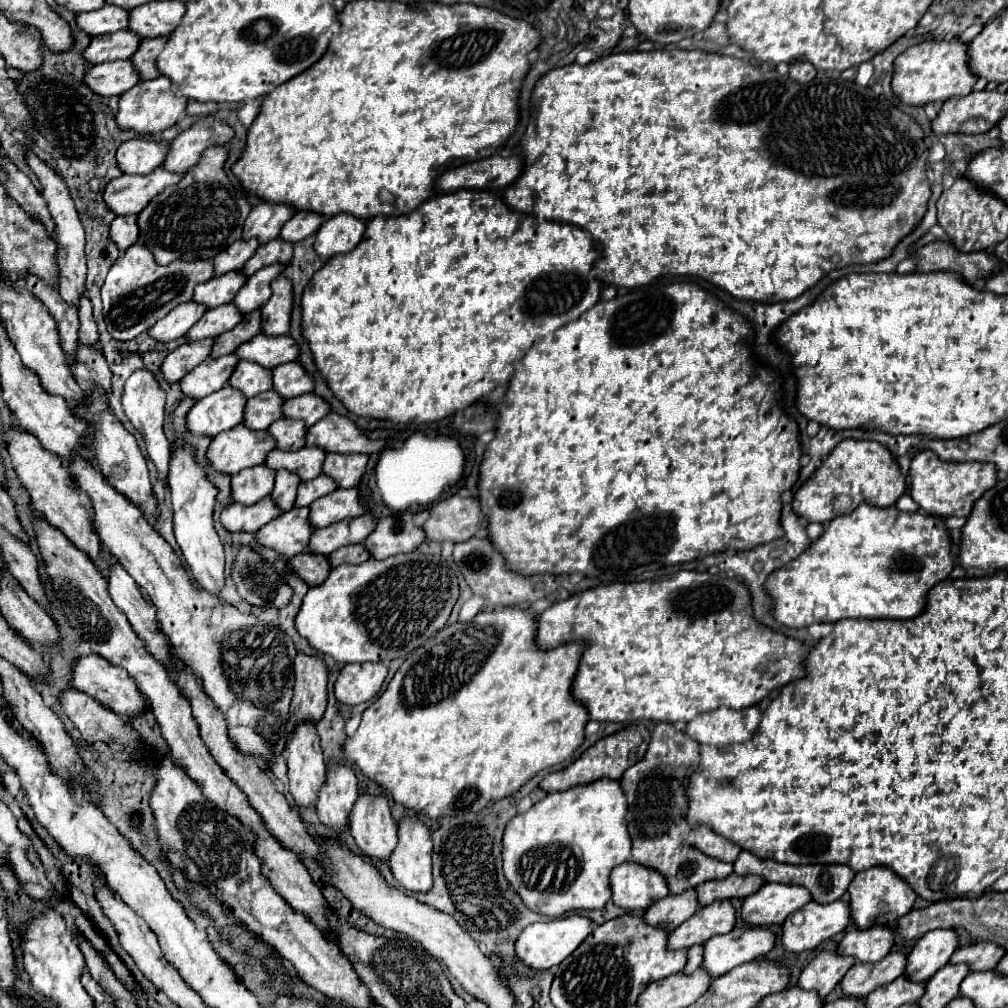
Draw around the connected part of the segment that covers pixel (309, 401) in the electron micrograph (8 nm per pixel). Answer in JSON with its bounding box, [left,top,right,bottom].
[283,394,329,428]

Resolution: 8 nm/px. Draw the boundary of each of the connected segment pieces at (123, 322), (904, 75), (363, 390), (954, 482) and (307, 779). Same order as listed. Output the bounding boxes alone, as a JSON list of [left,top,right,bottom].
[[101,242,211,342],[891,38,977,106],[301,190,601,424],[909,450,997,516],[287,722,327,808]]

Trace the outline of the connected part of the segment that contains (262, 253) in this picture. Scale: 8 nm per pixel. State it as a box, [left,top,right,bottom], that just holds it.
[241,238,293,278]

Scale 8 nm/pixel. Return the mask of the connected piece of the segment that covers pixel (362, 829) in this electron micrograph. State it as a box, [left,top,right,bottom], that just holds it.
[351,794,397,862]

